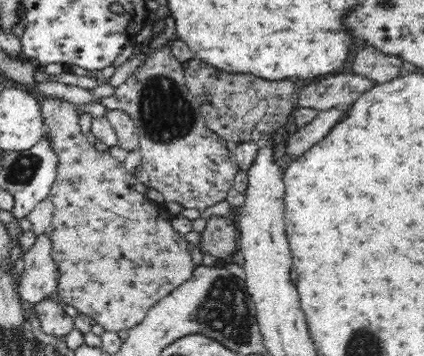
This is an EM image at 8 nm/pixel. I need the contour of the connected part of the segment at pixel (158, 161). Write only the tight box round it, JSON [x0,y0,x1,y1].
[99,45,239,211]

